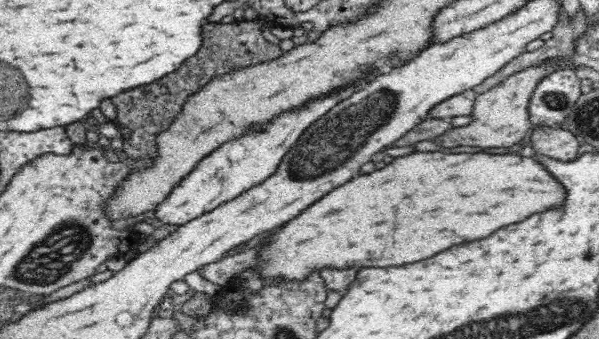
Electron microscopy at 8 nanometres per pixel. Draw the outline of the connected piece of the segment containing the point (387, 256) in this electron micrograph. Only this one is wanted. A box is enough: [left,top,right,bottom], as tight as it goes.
[251,153,565,283]

